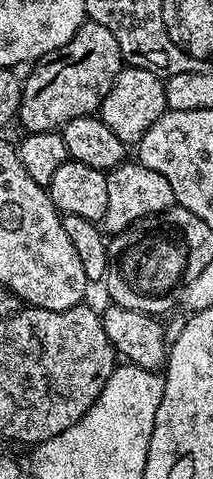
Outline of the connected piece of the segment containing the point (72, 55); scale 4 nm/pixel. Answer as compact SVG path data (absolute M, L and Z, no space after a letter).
M93 21L83 23L68 45L45 55L33 68L35 71L25 76L16 116L17 122L22 122L21 130L26 133L58 131L76 117L95 114L123 66L120 45L116 45L116 37L112 37L110 30Z

